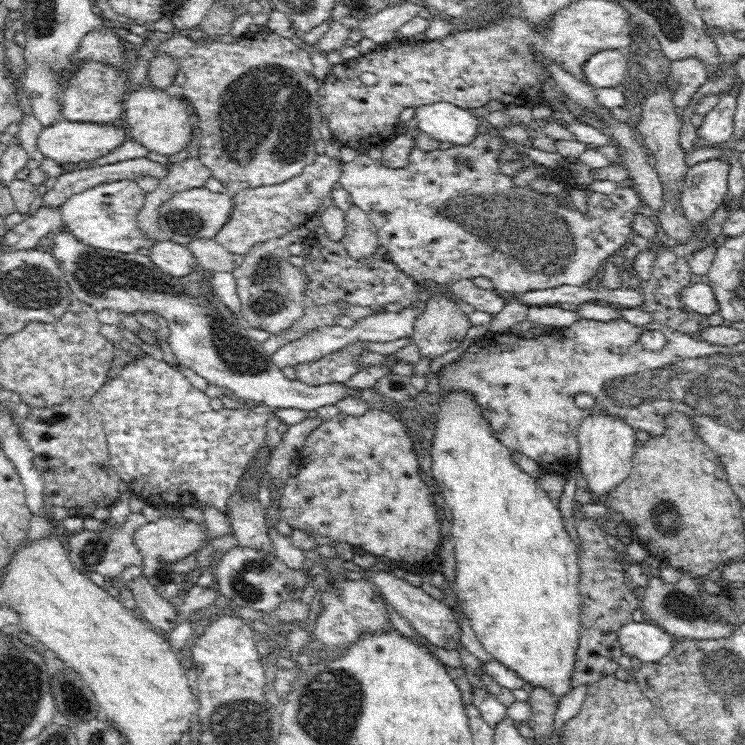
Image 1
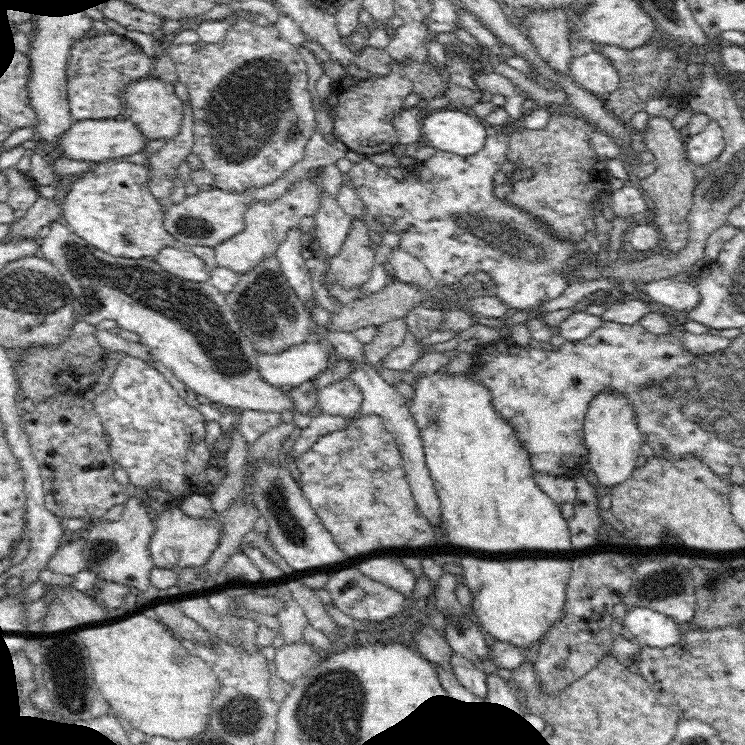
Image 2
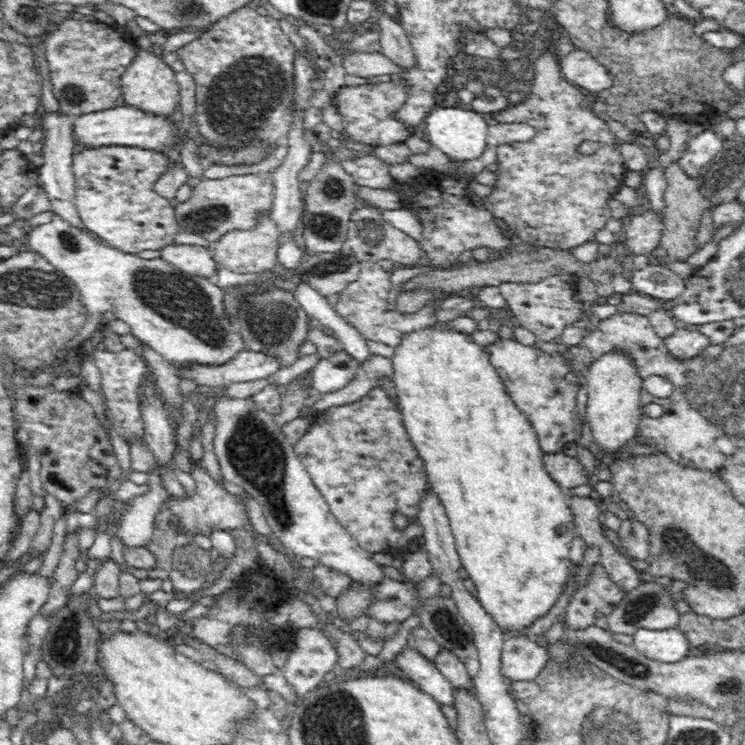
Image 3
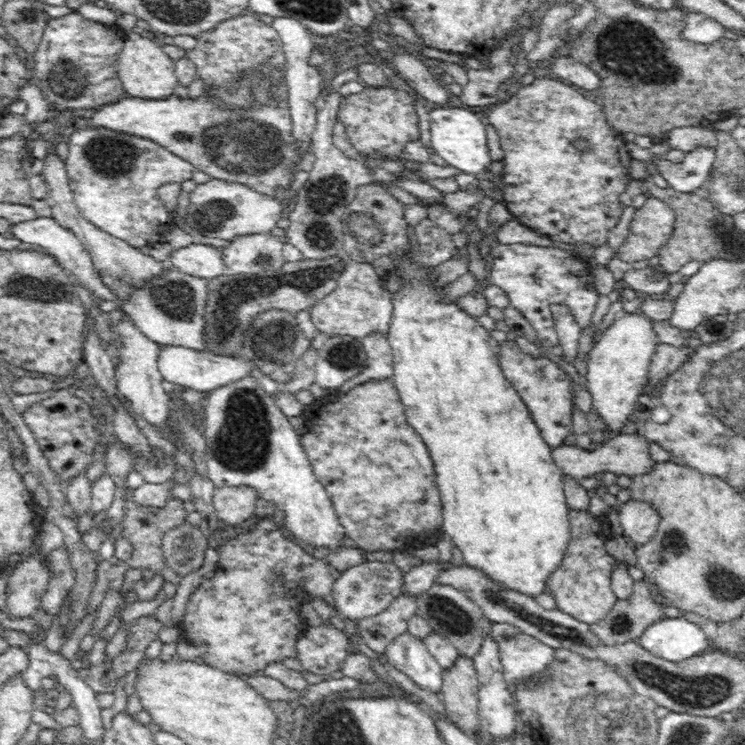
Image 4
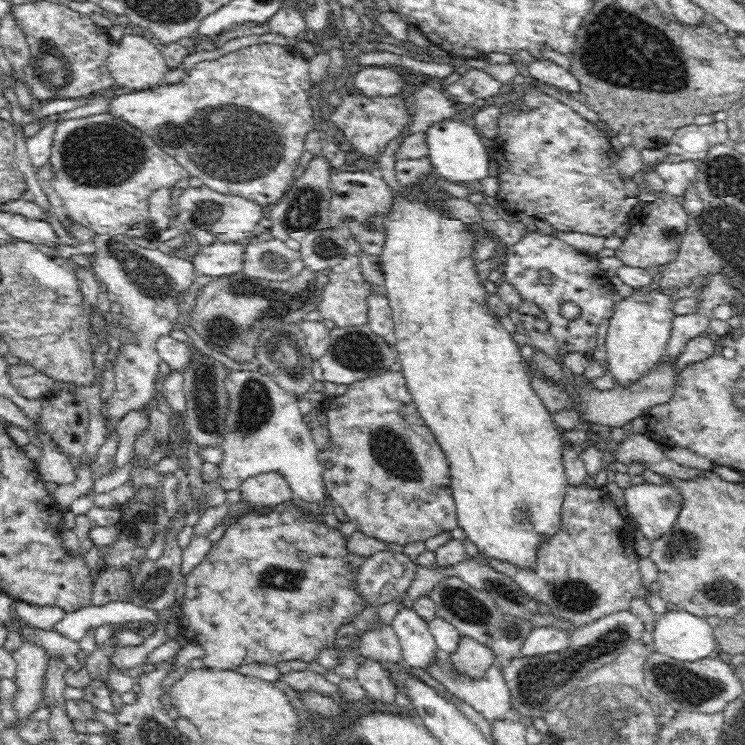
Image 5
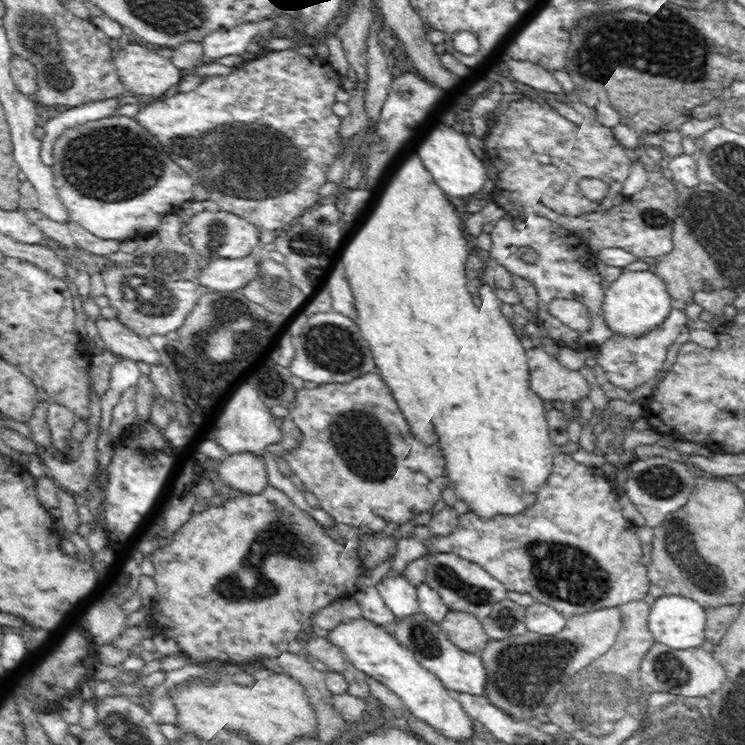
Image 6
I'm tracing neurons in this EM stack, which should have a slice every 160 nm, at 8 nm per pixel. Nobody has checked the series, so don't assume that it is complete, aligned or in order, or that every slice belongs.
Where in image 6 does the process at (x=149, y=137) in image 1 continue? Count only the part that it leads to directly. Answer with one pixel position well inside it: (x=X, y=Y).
(x=146, y=74)

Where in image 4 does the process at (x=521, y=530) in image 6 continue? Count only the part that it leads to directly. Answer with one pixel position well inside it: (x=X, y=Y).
(x=583, y=587)

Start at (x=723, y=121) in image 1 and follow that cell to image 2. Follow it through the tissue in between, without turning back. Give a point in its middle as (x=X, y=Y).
(x=705, y=148)

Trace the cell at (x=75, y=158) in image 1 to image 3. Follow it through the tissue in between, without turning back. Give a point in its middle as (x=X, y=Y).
(x=123, y=126)

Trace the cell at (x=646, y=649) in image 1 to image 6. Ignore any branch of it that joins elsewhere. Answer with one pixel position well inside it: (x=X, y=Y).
(x=676, y=621)

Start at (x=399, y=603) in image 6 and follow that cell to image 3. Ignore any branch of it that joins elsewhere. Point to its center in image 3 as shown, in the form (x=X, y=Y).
(x=429, y=678)

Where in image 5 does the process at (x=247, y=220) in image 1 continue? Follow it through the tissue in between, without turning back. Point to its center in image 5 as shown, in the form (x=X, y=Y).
(x=272, y=259)

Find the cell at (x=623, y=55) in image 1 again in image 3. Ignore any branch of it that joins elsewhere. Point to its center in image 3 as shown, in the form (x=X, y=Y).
(x=580, y=67)

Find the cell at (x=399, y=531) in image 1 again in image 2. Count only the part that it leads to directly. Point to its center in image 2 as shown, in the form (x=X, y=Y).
(x=356, y=481)

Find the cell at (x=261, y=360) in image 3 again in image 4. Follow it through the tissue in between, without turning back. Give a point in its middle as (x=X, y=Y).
(x=204, y=372)

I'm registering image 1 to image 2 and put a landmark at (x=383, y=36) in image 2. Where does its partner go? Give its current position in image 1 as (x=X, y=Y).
(x=383, y=33)

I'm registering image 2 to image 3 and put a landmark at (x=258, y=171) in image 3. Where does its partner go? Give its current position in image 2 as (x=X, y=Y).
(x=259, y=176)

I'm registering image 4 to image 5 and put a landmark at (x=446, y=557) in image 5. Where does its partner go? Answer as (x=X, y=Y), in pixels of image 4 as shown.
(x=437, y=558)

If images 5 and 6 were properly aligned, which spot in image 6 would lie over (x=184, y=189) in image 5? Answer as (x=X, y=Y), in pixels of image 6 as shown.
(x=197, y=205)

